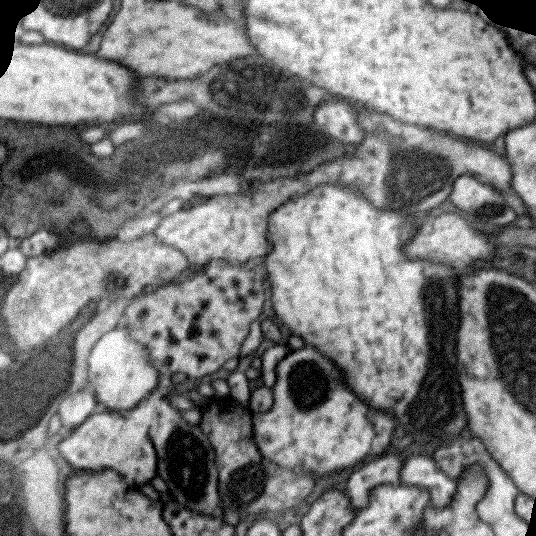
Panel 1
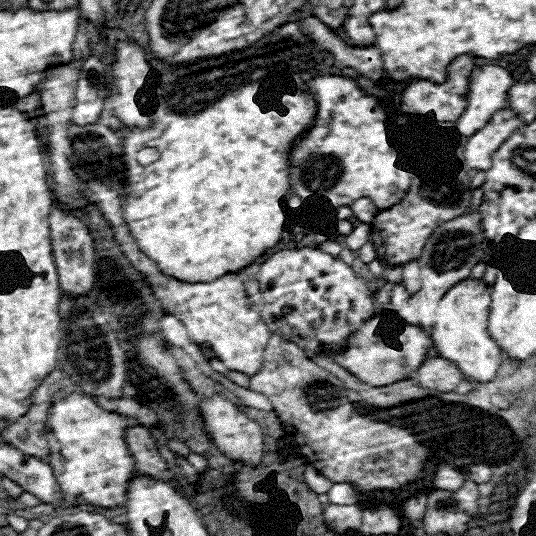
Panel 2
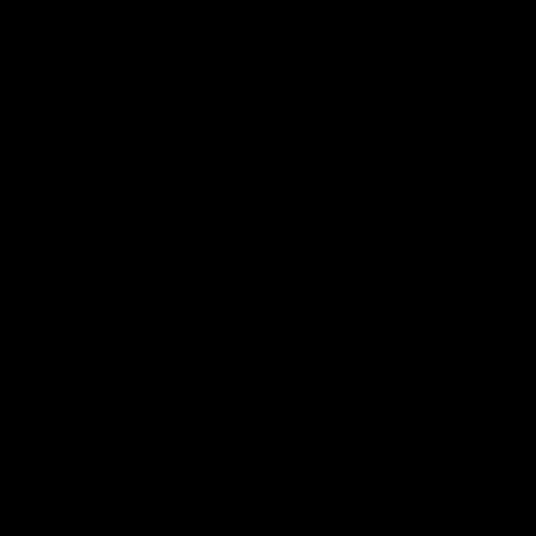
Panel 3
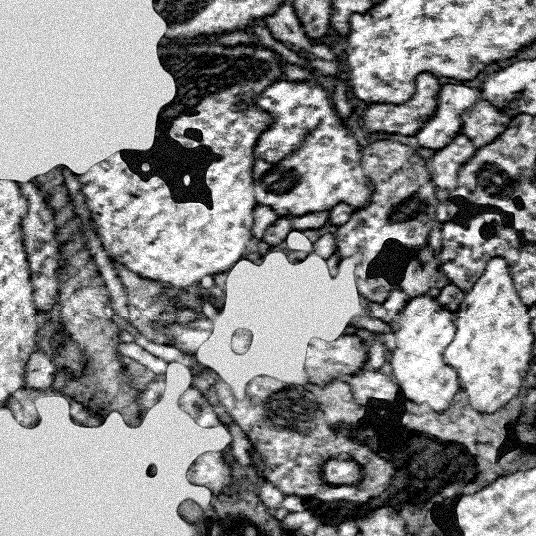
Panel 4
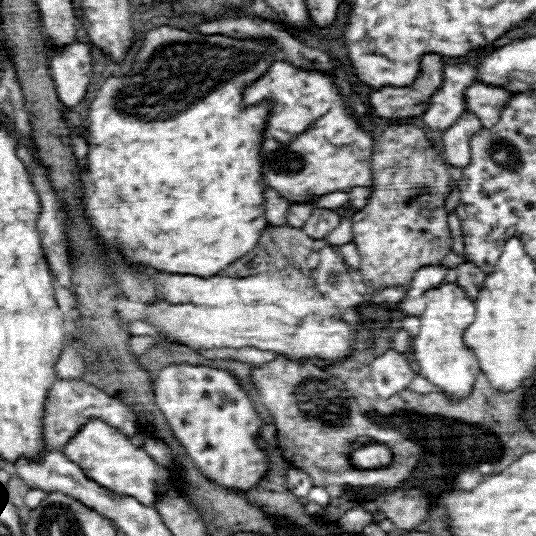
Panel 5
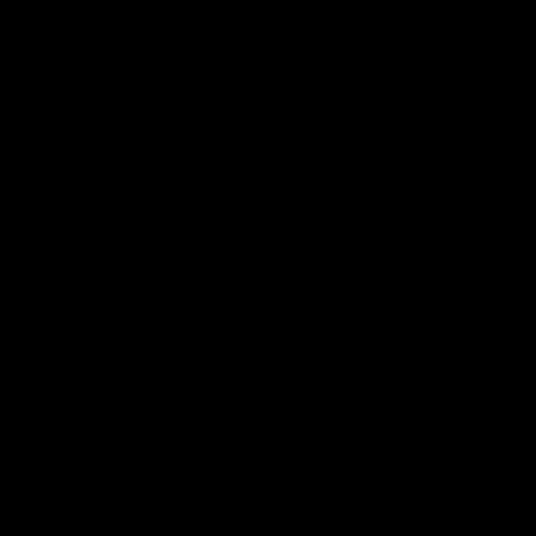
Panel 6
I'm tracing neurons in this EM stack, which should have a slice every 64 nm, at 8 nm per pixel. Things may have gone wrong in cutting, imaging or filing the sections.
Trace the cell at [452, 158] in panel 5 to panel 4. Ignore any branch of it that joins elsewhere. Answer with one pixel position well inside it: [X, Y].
[444, 171]

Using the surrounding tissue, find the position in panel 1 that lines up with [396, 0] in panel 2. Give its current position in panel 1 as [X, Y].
[437, 519]

